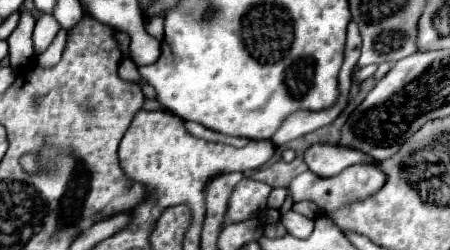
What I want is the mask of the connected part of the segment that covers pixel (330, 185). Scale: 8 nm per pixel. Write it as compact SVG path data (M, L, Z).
M372 163L370 165L350 165L340 175L330 177L330 179L318 177L312 171L304 171L290 183L290 193L292 193L294 201L312 201L318 205L320 213L324 213L324 211L330 213L330 211L336 211L338 207L342 207L346 203L366 199L368 195L378 191L378 187L382 187L384 181L386 181L386 175Z

